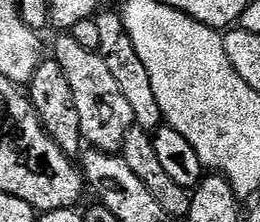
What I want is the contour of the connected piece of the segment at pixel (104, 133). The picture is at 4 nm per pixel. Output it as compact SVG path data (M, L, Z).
M61 33L56 36L57 44L51 51L52 58L57 60L59 69L71 84L71 93L75 96L75 109L79 113L81 138L92 150L120 152L127 133L133 128L134 120L130 102L123 95L123 90L112 77L105 58L91 49L83 49L72 34Z

